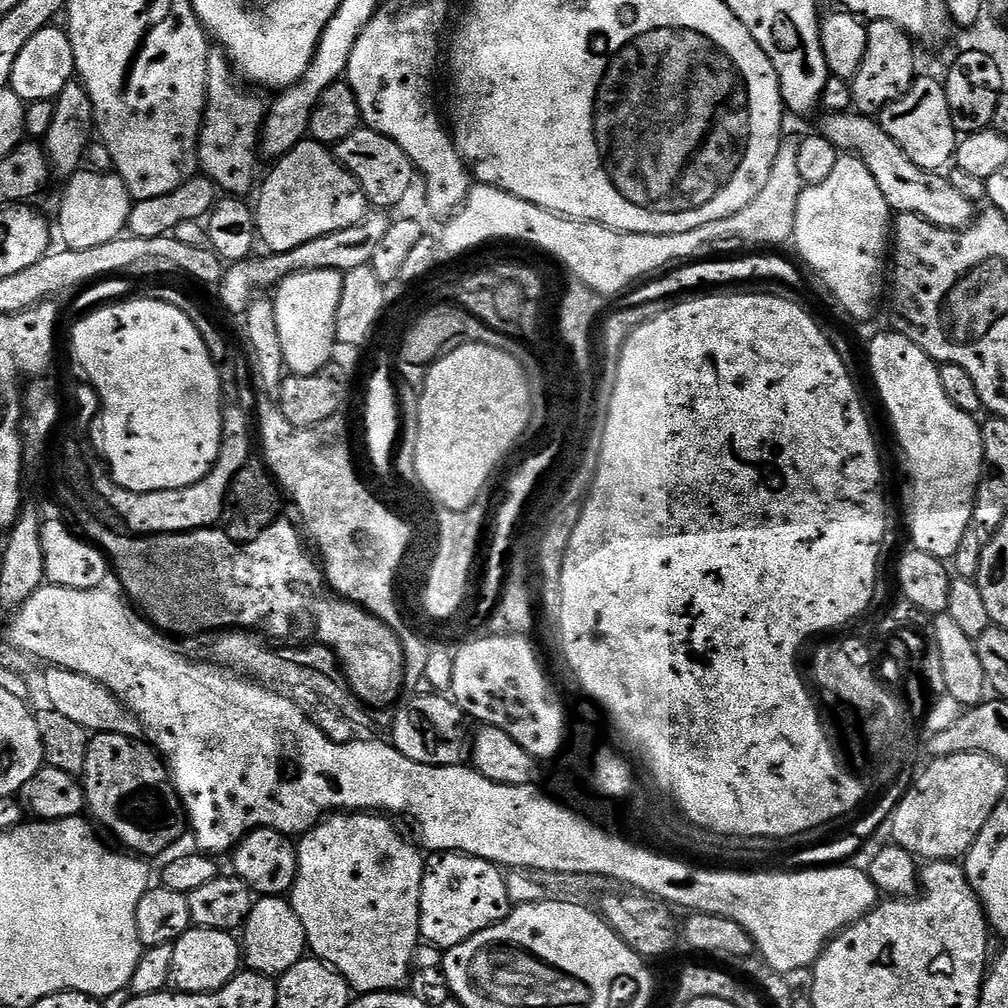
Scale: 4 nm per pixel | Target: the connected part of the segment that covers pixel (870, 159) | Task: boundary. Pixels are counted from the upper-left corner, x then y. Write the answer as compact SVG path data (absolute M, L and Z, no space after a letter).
M832 116L825 122L822 132L841 153L855 154L864 161L866 170L874 174L874 182L878 182L878 190L882 190L893 213L909 212L923 220L929 220L934 226L953 230L967 228L977 215L977 205L962 198L962 194L958 194L958 190L954 190L954 186L948 181L947 175L927 172L914 166L914 162L910 162L910 158L902 154L894 138L890 138L890 134L886 134L886 130L875 119L867 120L864 116Z

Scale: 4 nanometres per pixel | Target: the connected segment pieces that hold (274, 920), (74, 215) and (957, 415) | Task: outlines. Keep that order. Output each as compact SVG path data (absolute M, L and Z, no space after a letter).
M260 896L253 903L248 919L242 925L242 960L251 971L279 978L290 966L305 959L308 939L306 930L294 914L291 903L278 896Z
M81 170L65 184L68 185L60 200L60 232L58 228L65 249L74 252L90 250L94 246L106 246L106 242L125 235L134 201L119 176Z
M895 330L880 332L868 344L868 360L872 363L872 380L880 391L880 400L892 419L896 440L908 459L908 472L912 475L912 513L908 516L911 547L945 562L951 561L962 538L973 527L972 511L980 477L984 474L984 447L981 425L977 417L966 414L946 398L937 361L927 356L909 336Z

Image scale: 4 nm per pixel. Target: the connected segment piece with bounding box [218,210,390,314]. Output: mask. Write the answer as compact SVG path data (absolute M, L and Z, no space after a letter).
M373 211L362 222L350 226L346 230L331 232L325 236L314 238L302 246L294 246L294 250L273 252L271 254L253 254L246 260L238 260L227 265L224 276L218 285L220 300L228 312L247 313L252 301L257 299L263 288L275 289L280 281L295 272L307 272L310 268L334 268L338 272L349 272L358 266L372 263L374 252L386 238L390 225L390 216L387 211Z

